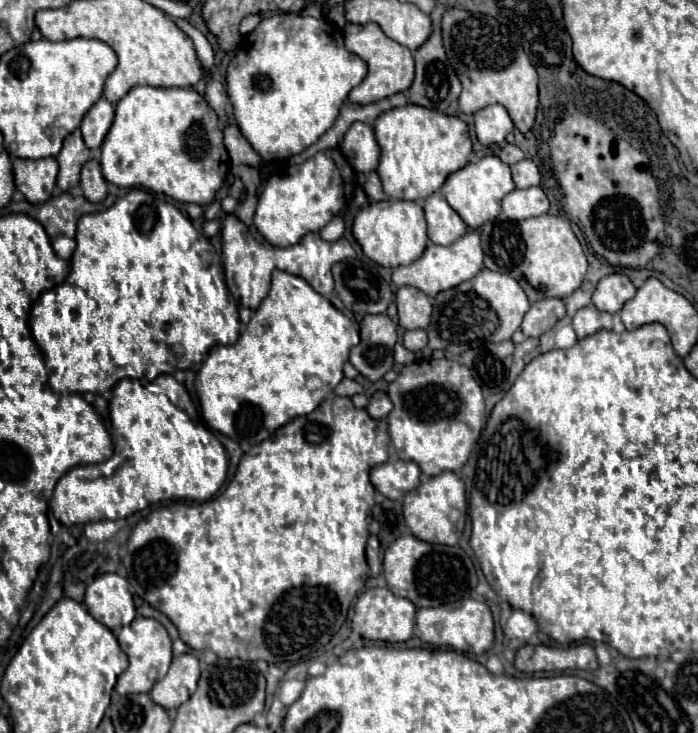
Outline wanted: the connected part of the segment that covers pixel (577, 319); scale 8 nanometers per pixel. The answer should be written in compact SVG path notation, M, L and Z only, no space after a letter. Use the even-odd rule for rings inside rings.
M593 305L583 307L573 317L573 329L577 333L577 339L593 335L595 331L601 331L601 329L613 329L613 315L603 313Z

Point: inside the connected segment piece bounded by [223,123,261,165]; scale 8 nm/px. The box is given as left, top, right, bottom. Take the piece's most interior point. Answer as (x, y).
(240, 151)

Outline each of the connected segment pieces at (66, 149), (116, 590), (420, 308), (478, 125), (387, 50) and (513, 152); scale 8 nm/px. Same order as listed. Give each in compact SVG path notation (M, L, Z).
M75 129L65 141L63 149L57 155L59 161L59 175L57 175L57 187L61 191L69 191L79 185L79 173L81 167L91 159L91 151L85 145L81 131Z
M117 573L99 575L87 587L83 603L87 611L109 629L129 625L135 617L135 605L129 593L129 583Z
M401 287L395 293L399 325L403 329L427 329L431 319L429 297L417 287Z
M489 105L475 113L475 133L483 145L505 145L505 137L511 133L513 121L503 105Z
M367 23L367 25L345 25L345 45L351 53L359 55L367 65L369 65L369 73L367 77L361 81L361 85L357 85L351 93L349 93L349 101L351 103L375 103L379 99L391 97L395 93L401 93L405 89L409 89L409 85L413 83L413 55L407 47L399 45L397 41L389 39L381 27L377 23Z
M507 143L503 149L501 149L501 153L499 153L499 159L503 161L503 163L507 163L507 165L515 165L517 161L521 161L525 155L523 155L523 151L517 147L517 145L511 145L511 143Z

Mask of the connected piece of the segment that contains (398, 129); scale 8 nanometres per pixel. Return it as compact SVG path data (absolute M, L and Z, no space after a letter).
M405 105L405 109L383 113L375 121L375 137L381 147L377 173L383 191L397 201L423 201L431 193L439 191L451 173L469 163L473 151L465 121L421 105Z

